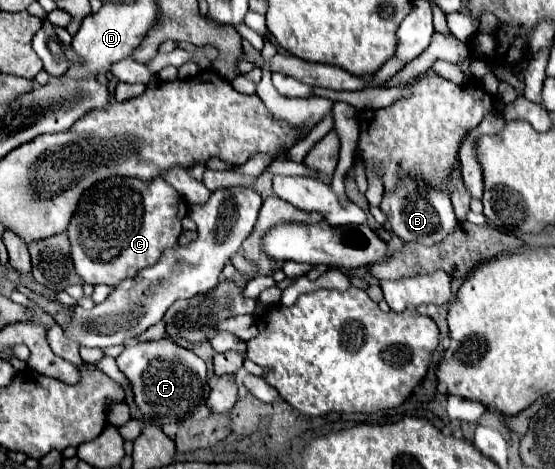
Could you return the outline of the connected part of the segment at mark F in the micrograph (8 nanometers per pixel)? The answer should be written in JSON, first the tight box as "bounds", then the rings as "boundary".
{"bounds":[117,340,209,426],"boundary":[[[131,340],[117,358],[117,366],[127,376],[135,406],[143,412],[143,418],[153,420],[159,426],[169,422],[183,422],[185,414],[187,416],[195,414],[209,396],[205,362],[171,340],[157,340],[157,342]]]}

